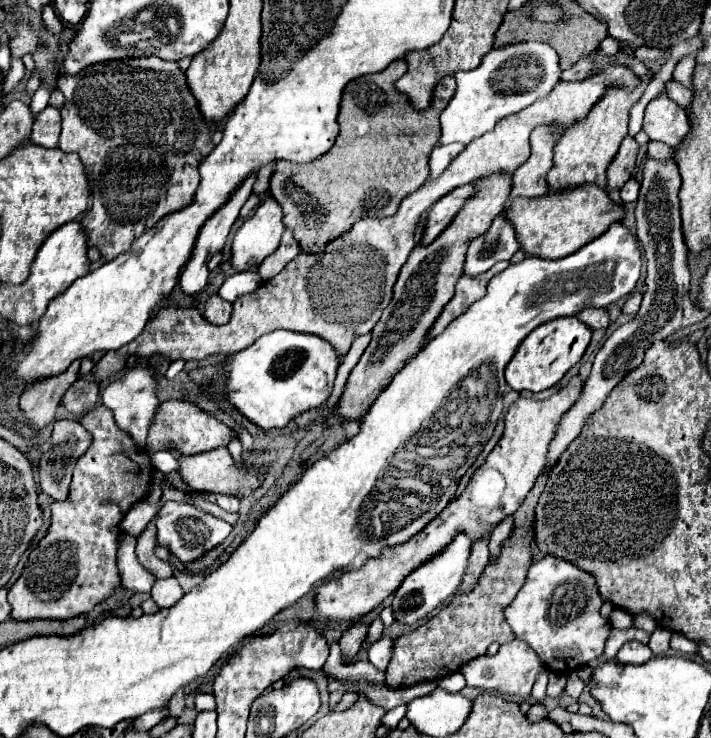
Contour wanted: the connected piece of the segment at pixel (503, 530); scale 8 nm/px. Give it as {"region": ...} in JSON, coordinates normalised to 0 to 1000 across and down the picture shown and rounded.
{"region":[[[723,699],[709,702],[709,705],[695,715],[695,721],[692,721],[692,726],[689,726],[689,734],[686,734],[686,743],[689,743],[689,759],[692,759],[692,762],[700,759],[706,734],[720,724],[720,715],[723,715]]]}

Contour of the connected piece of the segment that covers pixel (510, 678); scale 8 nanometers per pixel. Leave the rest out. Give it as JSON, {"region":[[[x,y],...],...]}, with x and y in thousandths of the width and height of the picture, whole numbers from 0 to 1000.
{"region":[[[720,867],[720,870],[706,873],[700,886],[695,886],[695,889],[675,889],[675,892],[661,894],[658,900],[653,900],[647,905],[647,911],[653,913],[658,930],[669,930],[669,932],[681,932],[681,935],[689,935],[689,938],[703,938],[703,940],[740,946],[740,943],[745,943],[751,921],[754,921],[754,916],[762,905],[765,902],[759,902],[759,892],[754,889],[754,883],[748,883],[748,878],[740,870]]]}

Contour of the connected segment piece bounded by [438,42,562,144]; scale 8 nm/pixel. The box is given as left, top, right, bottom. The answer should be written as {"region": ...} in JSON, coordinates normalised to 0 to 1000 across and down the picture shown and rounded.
{"region":[[[729,57],[692,65],[672,92],[658,98],[641,98],[644,119],[630,146],[619,157],[622,184],[616,192],[661,195],[678,182],[692,179],[695,168],[703,160],[729,154],[754,136],[768,133],[776,125],[776,119],[785,111],[790,111],[788,100],[788,79],[779,70],[779,65],[765,57]]]}

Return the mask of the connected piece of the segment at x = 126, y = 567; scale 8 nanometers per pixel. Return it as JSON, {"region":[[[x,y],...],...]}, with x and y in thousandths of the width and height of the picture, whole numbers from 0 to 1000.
{"region":[[[172,724],[169,751],[166,751],[166,770],[172,778],[172,794],[177,799],[188,799],[188,802],[211,802],[219,783],[191,759],[188,743],[191,743],[191,729],[186,729],[183,724]]]}

